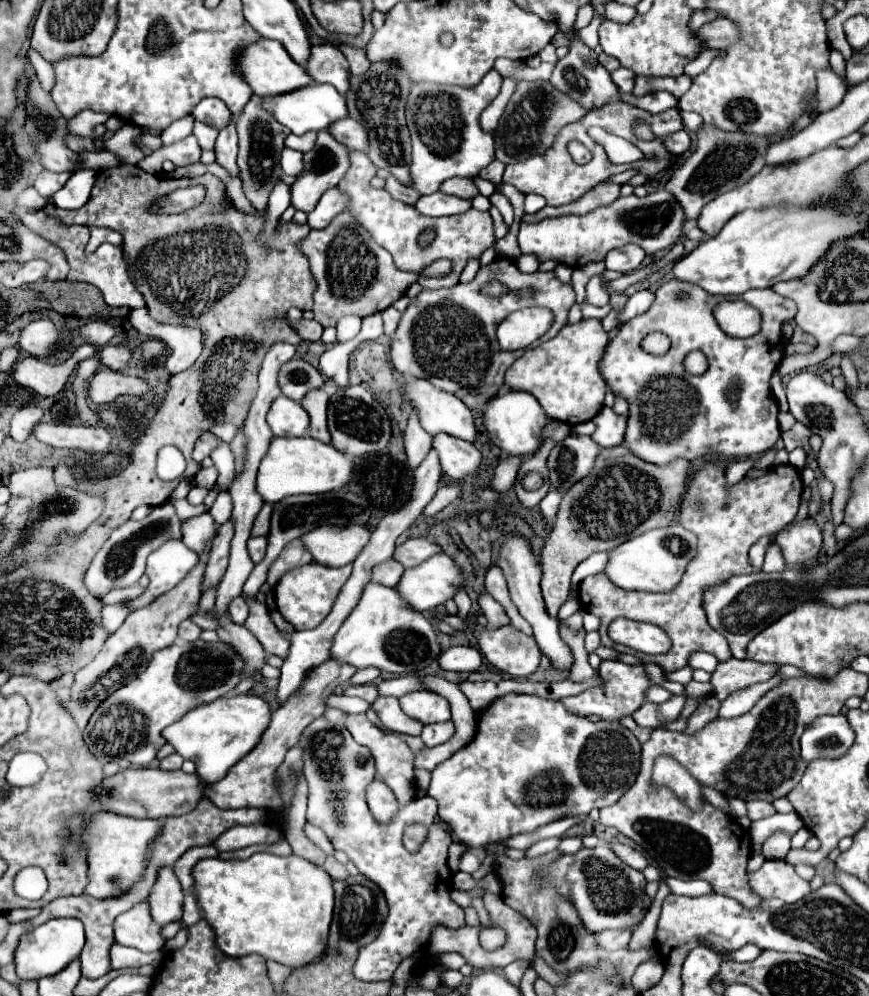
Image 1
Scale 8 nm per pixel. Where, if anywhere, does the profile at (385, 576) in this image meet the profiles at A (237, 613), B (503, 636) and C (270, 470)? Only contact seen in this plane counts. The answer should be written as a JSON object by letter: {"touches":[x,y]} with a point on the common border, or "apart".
{"A":"apart","B":"apart","C":"apart"}

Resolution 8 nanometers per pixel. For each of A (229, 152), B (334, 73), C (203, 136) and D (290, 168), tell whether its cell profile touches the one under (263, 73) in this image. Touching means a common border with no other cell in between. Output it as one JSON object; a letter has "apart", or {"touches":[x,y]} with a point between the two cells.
{"A":"apart","B":{"touches":[309,74]},"C":"apart","D":"apart"}

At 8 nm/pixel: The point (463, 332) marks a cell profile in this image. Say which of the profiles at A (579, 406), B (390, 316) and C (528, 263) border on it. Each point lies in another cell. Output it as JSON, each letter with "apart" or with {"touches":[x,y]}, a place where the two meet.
{"A":{"touches":[510,366]},"B":{"touches":[397,325]},"C":{"touches":[522,270]}}

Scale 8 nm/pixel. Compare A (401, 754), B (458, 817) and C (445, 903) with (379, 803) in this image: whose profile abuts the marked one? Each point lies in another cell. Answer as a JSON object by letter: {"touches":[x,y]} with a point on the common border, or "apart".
{"A":{"touches":[392,791]},"B":"apart","C":{"touches":[370,810]}}

